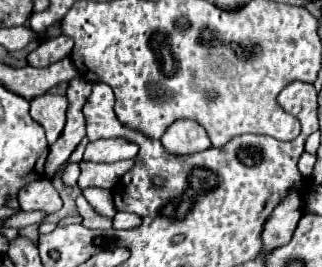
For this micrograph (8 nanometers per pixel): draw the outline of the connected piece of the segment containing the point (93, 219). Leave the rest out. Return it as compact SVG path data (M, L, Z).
M79 196L75 202L77 202L77 210L79 210L85 226L89 226L89 228L111 228L111 218L103 218L101 214L97 214L89 206L89 202L85 202L83 196Z

